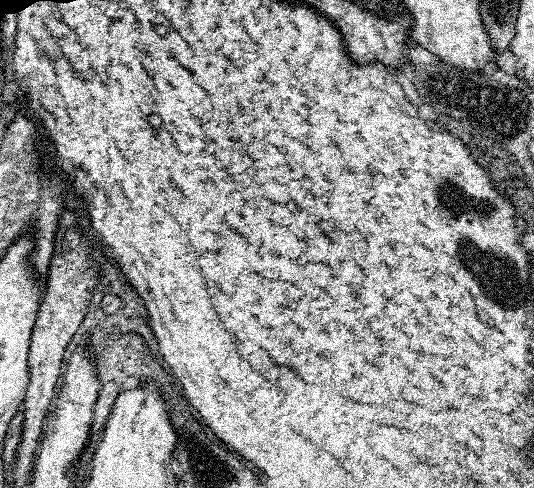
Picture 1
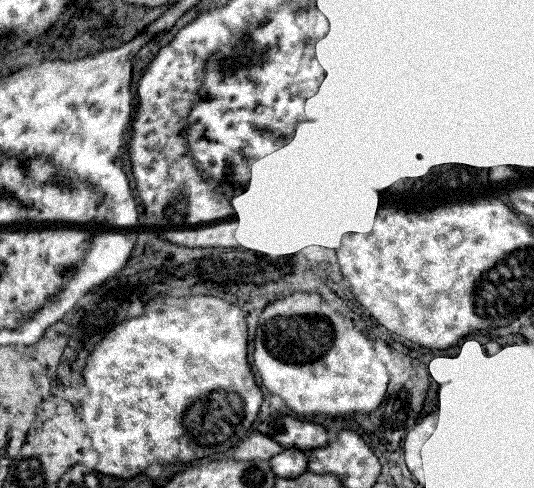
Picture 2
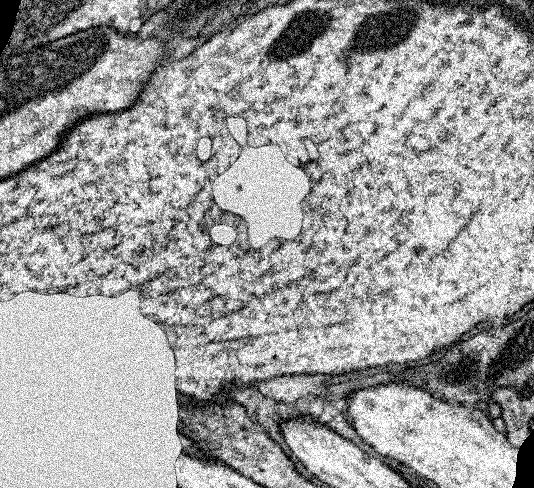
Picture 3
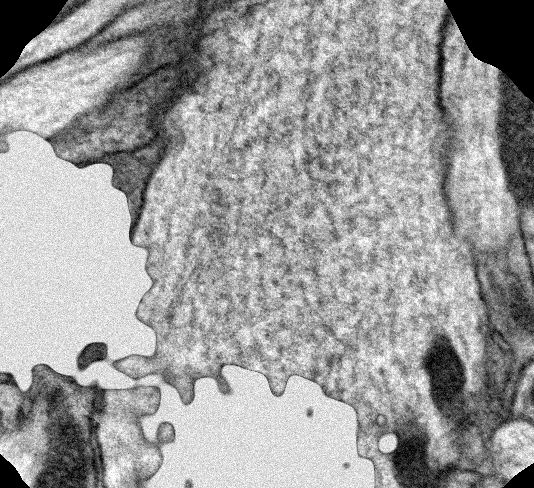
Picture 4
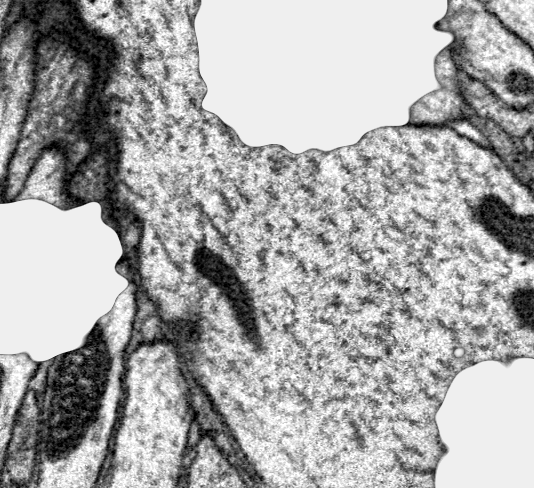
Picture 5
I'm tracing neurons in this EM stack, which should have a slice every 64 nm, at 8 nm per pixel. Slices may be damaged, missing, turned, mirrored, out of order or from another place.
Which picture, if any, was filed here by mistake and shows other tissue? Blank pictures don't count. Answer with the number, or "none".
2

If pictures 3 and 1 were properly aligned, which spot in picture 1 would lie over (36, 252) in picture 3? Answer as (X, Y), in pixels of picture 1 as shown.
(185, 28)

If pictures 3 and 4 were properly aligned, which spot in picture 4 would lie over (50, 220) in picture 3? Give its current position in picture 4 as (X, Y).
(382, 59)

